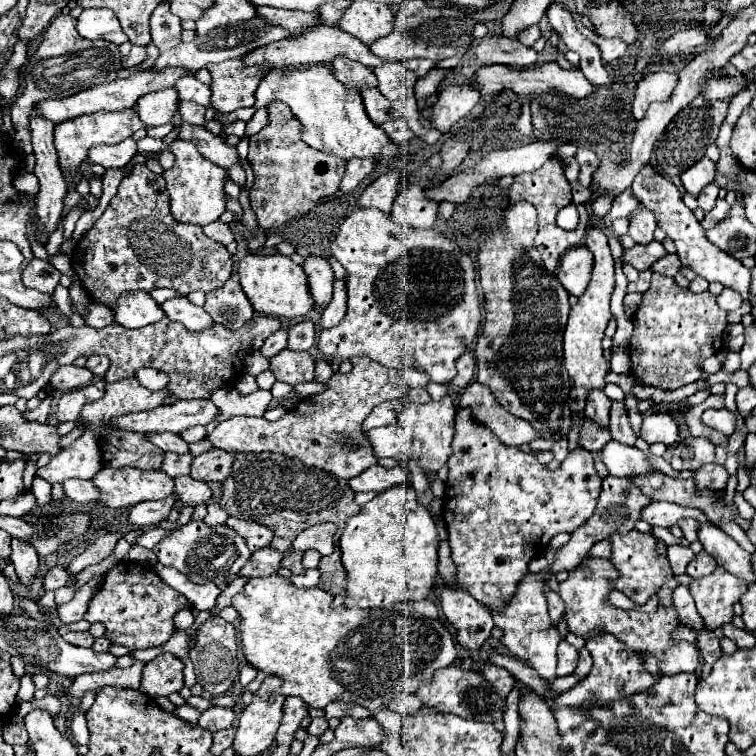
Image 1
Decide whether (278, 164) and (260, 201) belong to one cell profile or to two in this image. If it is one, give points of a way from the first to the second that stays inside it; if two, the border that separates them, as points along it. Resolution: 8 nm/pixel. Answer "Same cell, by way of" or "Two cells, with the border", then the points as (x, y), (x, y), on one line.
Same cell, by way of (276, 186)

